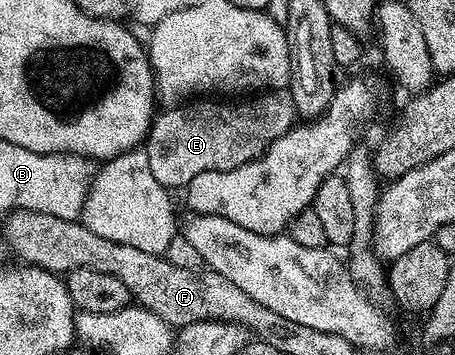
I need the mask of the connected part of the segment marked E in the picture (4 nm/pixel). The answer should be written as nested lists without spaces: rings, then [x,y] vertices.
[[[264,91],[259,95],[253,96],[251,99],[244,99],[241,105],[219,105],[216,99],[200,99],[195,103],[184,103],[179,107],[168,107],[153,120],[152,128],[148,131],[146,138],[146,150],[150,159],[151,174],[158,179],[158,182],[165,186],[169,191],[176,191],[176,188],[186,187],[190,183],[190,179],[194,179],[194,175],[202,175],[202,171],[218,171],[219,169],[237,169],[246,163],[255,161],[263,155],[263,153],[275,143],[287,129],[297,124],[296,108],[292,102],[291,96],[284,91]]]

